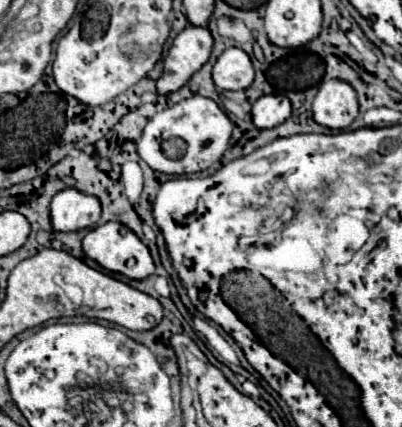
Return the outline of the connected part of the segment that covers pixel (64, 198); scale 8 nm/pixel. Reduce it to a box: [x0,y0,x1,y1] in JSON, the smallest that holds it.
[50,188,100,232]

